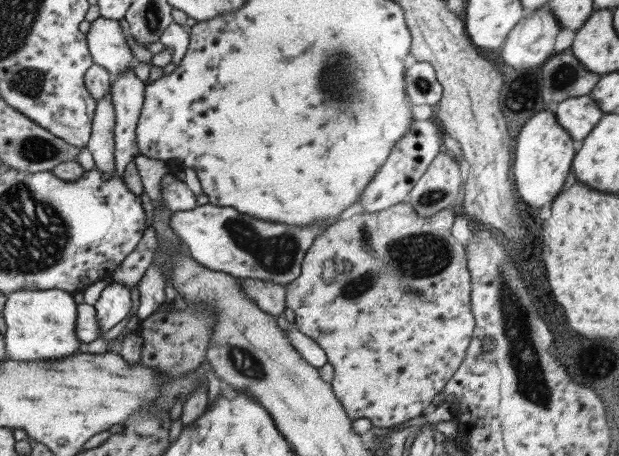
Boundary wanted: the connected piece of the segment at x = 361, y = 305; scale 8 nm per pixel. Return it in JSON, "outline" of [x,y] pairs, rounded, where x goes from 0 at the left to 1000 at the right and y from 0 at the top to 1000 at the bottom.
{"outline":[[[654,439],[611,465],[586,465],[569,471],[561,482],[540,485],[507,522],[504,537],[491,557],[483,603],[472,614],[472,621],[459,627],[460,675],[473,715],[488,732],[499,737],[525,772],[527,792],[538,809],[535,853],[562,917],[590,917],[599,925],[599,934],[611,939],[630,939],[662,917],[672,917],[698,895],[695,884],[698,873],[716,853],[746,796],[764,735],[767,702],[759,684],[759,616],[751,548],[727,513],[732,474],[733,465],[714,458],[698,474],[679,476]]]}

